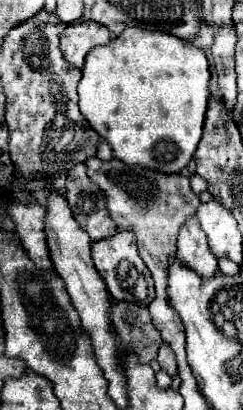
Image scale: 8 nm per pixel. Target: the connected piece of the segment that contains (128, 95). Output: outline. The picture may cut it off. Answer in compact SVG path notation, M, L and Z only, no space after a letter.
M127 28L127 30L123 30L123 34L119 34L115 40L111 40L109 46L95 46L95 50L91 50L91 54L87 54L85 66L83 66L83 78L79 82L79 108L81 108L83 116L89 120L89 124L93 126L93 130L113 148L115 158L127 162L129 166L141 164L141 166L147 166L147 168L157 170L157 172L175 174L175 172L181 172L191 162L191 158L197 150L197 144L201 140L203 120L205 120L205 112L207 112L207 104L209 104L209 80L211 80L209 62L207 62L207 56L201 48L195 48L191 42L175 38L175 36L165 34L165 32Z

